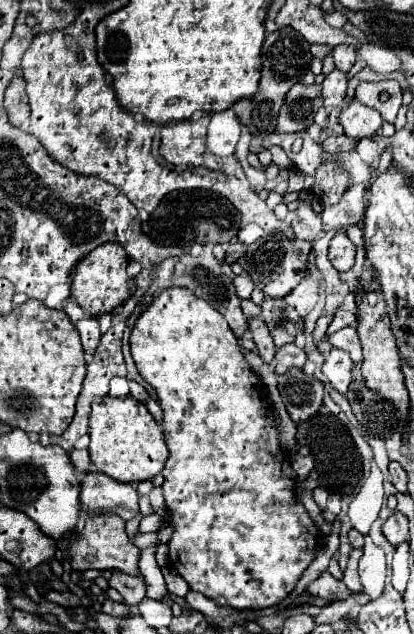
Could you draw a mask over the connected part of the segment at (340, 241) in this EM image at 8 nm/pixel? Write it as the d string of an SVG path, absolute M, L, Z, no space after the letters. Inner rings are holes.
M336 233L330 241L330 249L328 249L328 257L332 261L332 265L338 271L348 271L354 265L354 257L356 257L356 247L354 243L348 239L346 233Z

